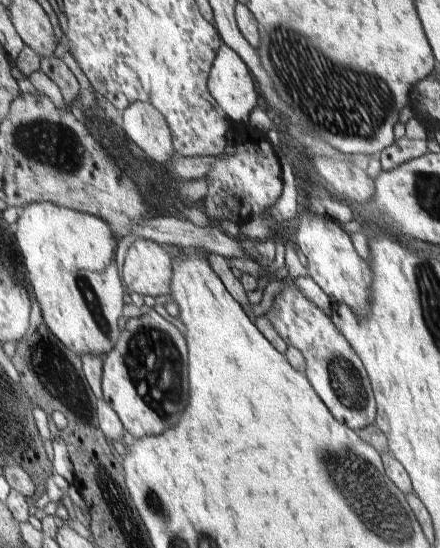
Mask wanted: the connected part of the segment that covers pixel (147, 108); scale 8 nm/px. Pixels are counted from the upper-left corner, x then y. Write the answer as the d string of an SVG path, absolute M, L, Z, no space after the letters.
M130 103L130 107L123 111L121 119L120 131L148 157L166 166L171 157L176 157L174 131L170 131L169 120L153 103Z

